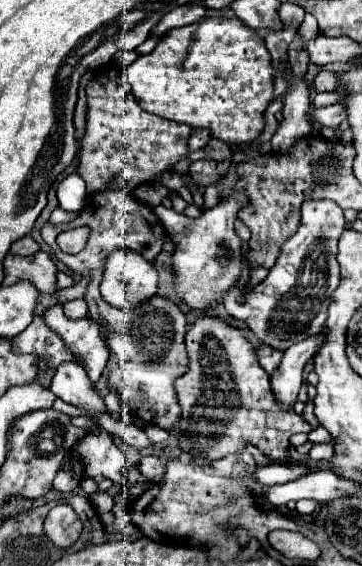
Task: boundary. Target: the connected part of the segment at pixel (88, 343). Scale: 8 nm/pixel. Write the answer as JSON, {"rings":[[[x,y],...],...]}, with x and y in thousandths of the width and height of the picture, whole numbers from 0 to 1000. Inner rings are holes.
{"rings":[[[169,537],[135,544],[119,562],[180,601],[180,611],[207,625],[213,640],[235,650],[262,678],[301,633],[296,608],[279,594],[279,576],[251,562],[185,562]]]}

